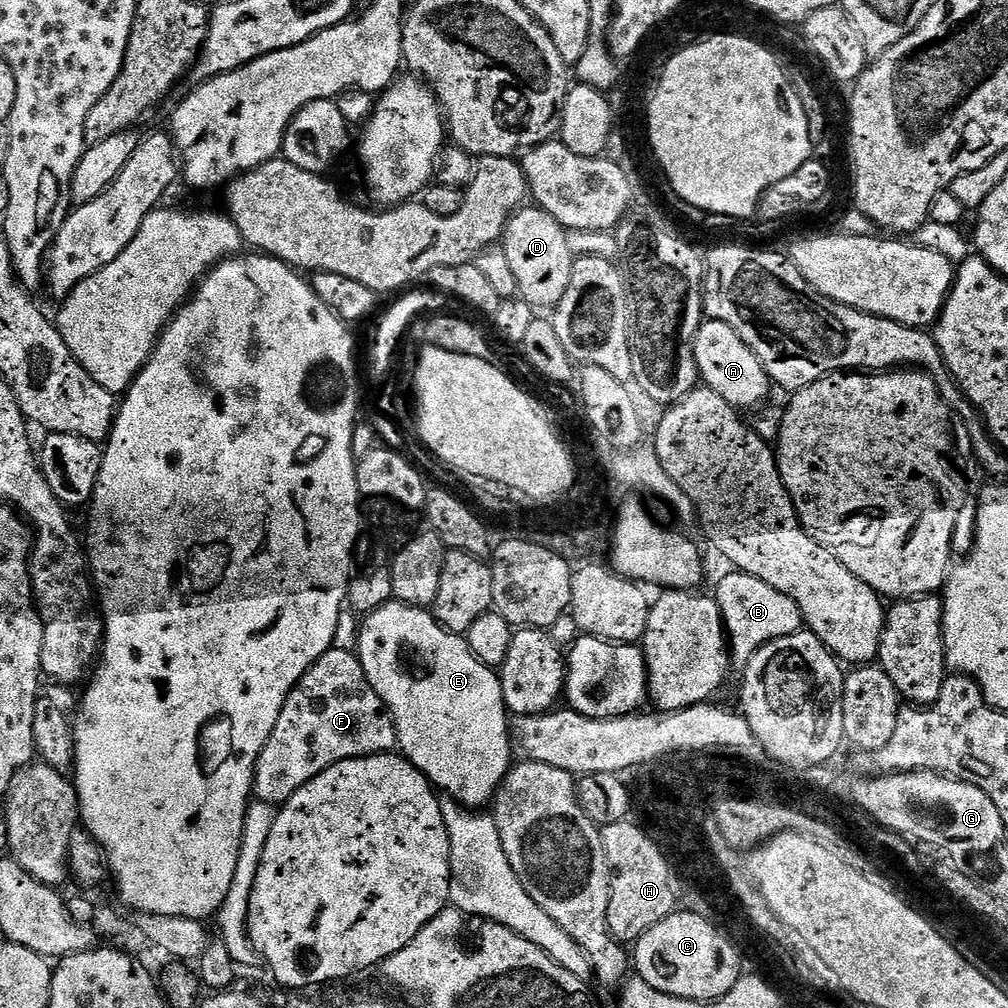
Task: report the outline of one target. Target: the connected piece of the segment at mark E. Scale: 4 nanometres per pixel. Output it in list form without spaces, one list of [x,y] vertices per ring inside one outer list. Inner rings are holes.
[[[393,598],[383,604],[378,610],[367,613],[359,625],[358,655],[361,666],[365,671],[370,686],[377,692],[389,714],[393,718],[394,726],[397,727],[397,738],[399,740],[399,751],[407,756],[410,763],[426,777],[441,793],[449,792],[456,800],[469,804],[469,809],[480,810],[484,803],[491,801],[497,795],[498,789],[504,783],[504,777],[510,771],[508,764],[508,724],[509,713],[504,705],[504,685],[500,683],[499,675],[493,669],[487,668],[477,656],[472,653],[472,648],[463,635],[450,632],[443,628],[436,620],[431,611],[423,608],[415,608],[413,604],[402,604]]]

